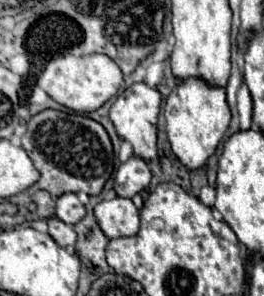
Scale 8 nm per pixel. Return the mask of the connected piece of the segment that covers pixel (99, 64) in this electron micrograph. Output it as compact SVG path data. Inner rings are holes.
M59 55L45 65L43 73L37 79L37 85L51 99L55 99L59 105L65 105L67 109L75 113L93 113L117 95L119 87L123 85L123 73L117 67L117 63L113 63L113 59L109 59L107 55Z

